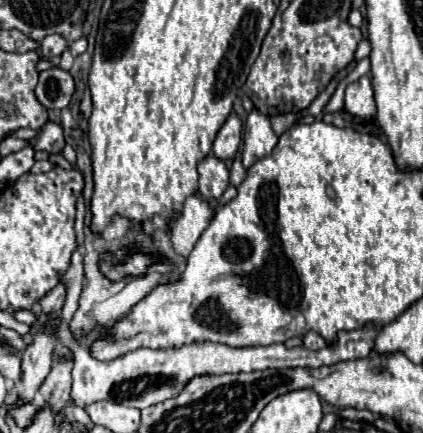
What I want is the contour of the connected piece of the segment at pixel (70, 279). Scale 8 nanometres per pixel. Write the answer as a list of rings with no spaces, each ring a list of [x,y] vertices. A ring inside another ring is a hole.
[[[83,195],[77,199],[77,213],[75,219],[75,233],[79,246],[71,257],[71,266],[62,276],[61,282],[66,288],[65,303],[61,311],[61,324],[56,332],[62,345],[73,350],[75,364],[73,364],[73,388],[71,388],[71,400],[79,408],[87,408],[93,402],[107,400],[107,402],[117,402],[129,408],[149,408],[153,404],[161,404],[165,400],[175,398],[195,376],[223,376],[223,374],[239,374],[239,372],[257,372],[257,370],[267,370],[267,368],[319,368],[325,364],[335,364],[341,360],[357,360],[357,358],[367,358],[373,340],[377,336],[375,326],[365,326],[361,330],[353,332],[339,332],[337,344],[331,344],[319,352],[307,350],[307,348],[287,348],[285,344],[273,344],[273,346],[245,346],[245,348],[231,348],[225,344],[217,342],[193,342],[185,344],[179,348],[165,348],[165,350],[151,350],[151,348],[139,348],[133,352],[127,352],[115,360],[101,362],[95,360],[87,350],[83,350],[74,339],[69,330],[69,323],[78,308],[78,301],[87,280],[84,280],[85,247],[83,241],[85,237],[85,215],[87,207]]]

